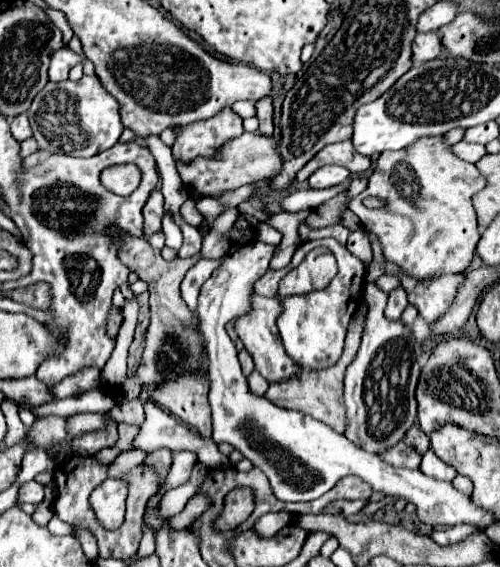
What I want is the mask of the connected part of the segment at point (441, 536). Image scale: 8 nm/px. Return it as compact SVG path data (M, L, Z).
M460 523L460 525L454 525L454 527L444 527L444 529L438 529L438 531L432 531L430 537L438 543L458 543L462 539L466 539L468 535L472 533L478 533L478 531L484 531L482 527L476 527L476 525L468 525L468 523Z

